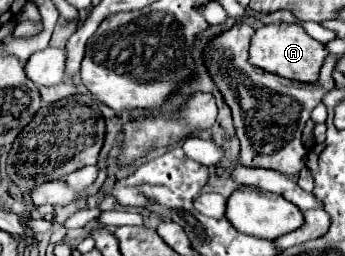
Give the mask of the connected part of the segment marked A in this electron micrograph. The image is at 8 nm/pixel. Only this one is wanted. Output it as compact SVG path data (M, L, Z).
M266 24L258 28L250 42L250 62L266 72L298 80L298 82L314 82L318 80L318 72L322 68L322 60L326 58L326 48L318 40L310 38L304 28L296 24Z

